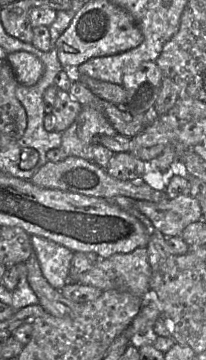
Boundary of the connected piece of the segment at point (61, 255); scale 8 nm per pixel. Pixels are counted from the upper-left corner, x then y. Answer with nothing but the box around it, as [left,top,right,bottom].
[30,237,74,290]

